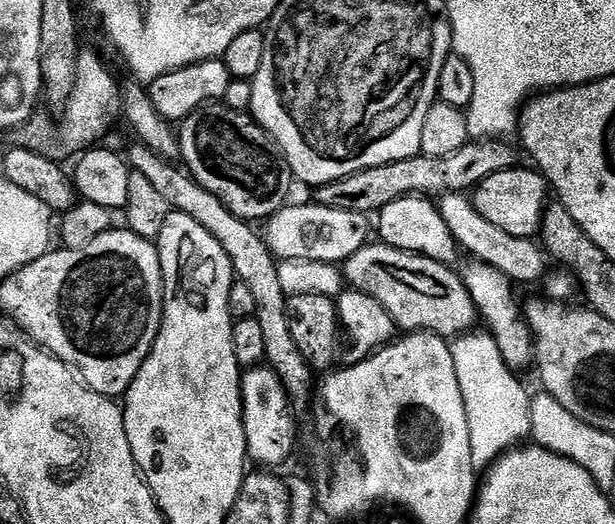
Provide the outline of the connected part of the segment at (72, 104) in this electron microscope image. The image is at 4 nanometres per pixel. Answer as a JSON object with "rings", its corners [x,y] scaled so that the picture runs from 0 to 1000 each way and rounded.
{"rings":[[[130,101],[122,122],[122,155],[115,160],[115,181],[99,204],[102,227],[96,233],[96,250],[83,242],[76,225],[52,223],[42,240],[29,250],[33,281],[59,286],[75,302],[102,305],[120,303],[130,290],[140,290],[156,277],[154,271],[174,248],[174,223],[180,218],[180,200],[190,195],[190,164],[180,151],[177,135],[167,128],[167,118],[154,103]]]}

